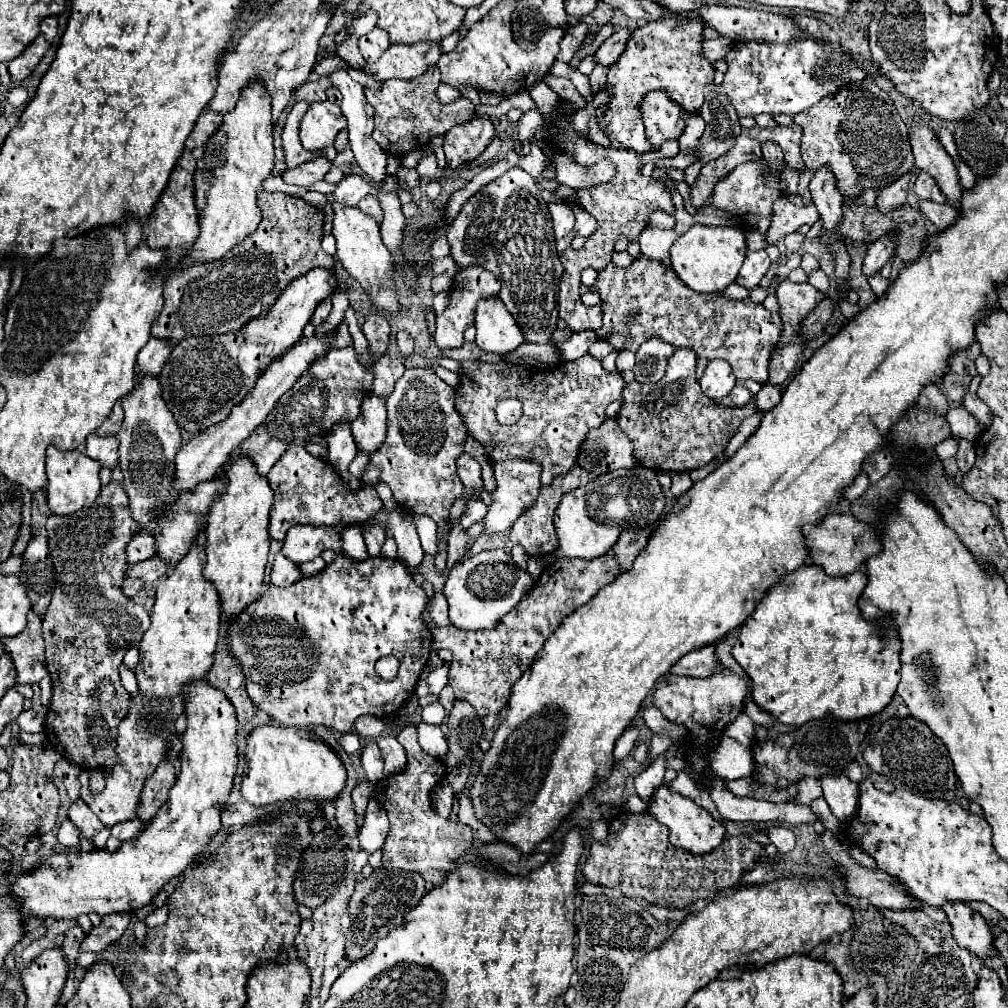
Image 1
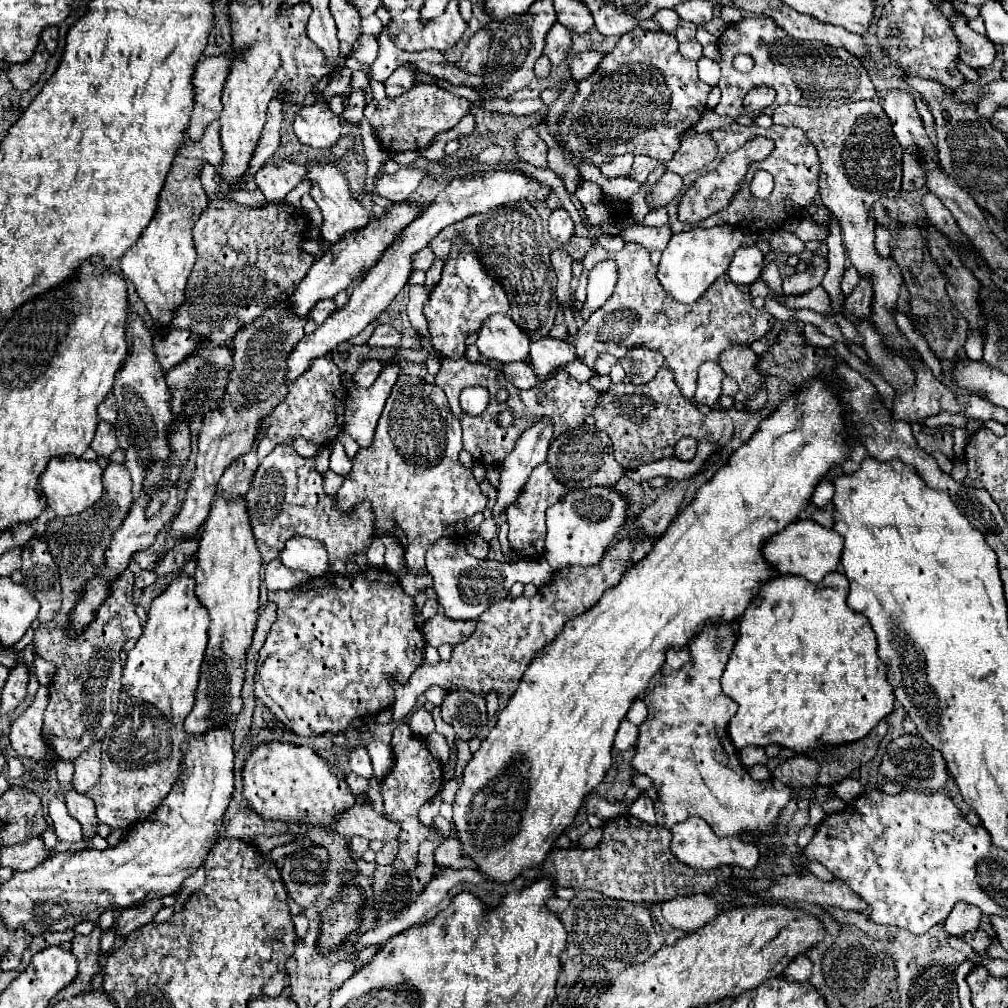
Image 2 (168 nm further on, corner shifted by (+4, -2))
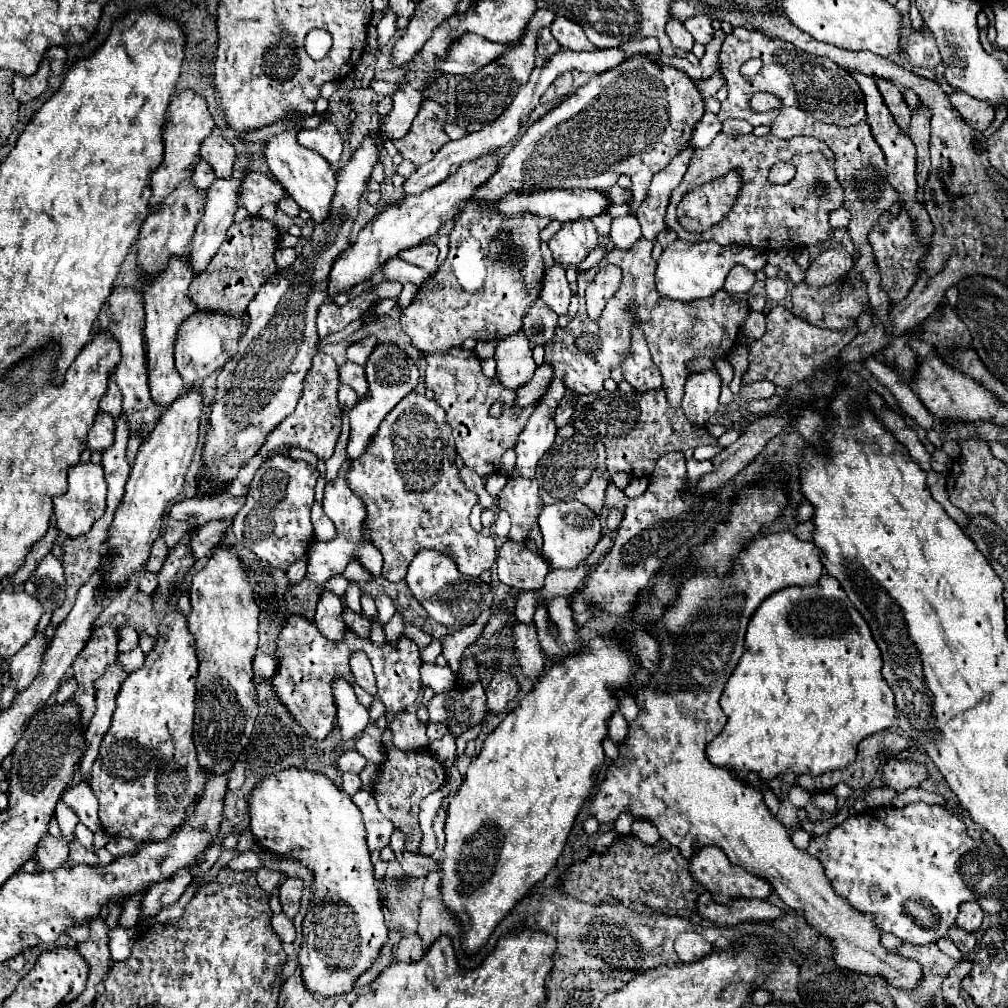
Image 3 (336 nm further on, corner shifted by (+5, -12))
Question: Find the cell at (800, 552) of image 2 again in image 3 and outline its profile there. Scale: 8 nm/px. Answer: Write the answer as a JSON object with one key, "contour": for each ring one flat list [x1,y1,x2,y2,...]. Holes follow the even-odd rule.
{"contour":[[773,532,761,534,751,544,747,544,735,560,735,568,727,578,713,578,713,574,697,572,681,584,675,606,665,612,663,620,657,622,657,626,651,628,653,636,661,644,659,670,657,674,637,670,637,674,631,678,631,694,639,704,639,716,633,724,629,724,627,740,619,746,619,760,609,764,607,778,599,786,597,798,593,798,589,812,599,822,615,822,621,810,629,808,635,818,645,818,653,822,661,838,677,846,685,858,693,856,695,846,719,846,727,854,729,862,749,870,755,876,767,878,767,882,775,888,775,892,789,908,803,912,807,922,817,932,831,938,835,950,833,960,837,966,871,976,881,974,893,986,913,988,923,976,921,966,915,960,907,960,899,954,893,954,891,950,885,950,879,944,879,930,875,928,873,920,853,910,845,898,835,894,817,858,793,846,785,826,767,808,763,794,739,780,733,770,713,766,705,754,707,742,721,734,723,726,727,724,727,716,719,706,719,698,729,676,733,674,733,668,745,652,743,640,753,612,769,594,787,586,815,586,821,574,821,548,817,548,813,542,799,540,793,532]]}

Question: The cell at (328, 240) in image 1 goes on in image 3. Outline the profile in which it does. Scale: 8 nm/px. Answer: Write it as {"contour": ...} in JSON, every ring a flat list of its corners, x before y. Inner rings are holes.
{"contour":[[281,248,281,250,277,250,277,266,279,268,289,268,289,266,293,266,295,260,297,260,295,248]]}

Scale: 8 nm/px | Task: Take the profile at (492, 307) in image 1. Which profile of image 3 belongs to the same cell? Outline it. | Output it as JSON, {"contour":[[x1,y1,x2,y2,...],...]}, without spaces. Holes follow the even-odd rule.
{"contour":[[509,334,499,340,495,348,497,378,507,388,519,388,531,380,537,364,531,356,531,346,525,334]]}

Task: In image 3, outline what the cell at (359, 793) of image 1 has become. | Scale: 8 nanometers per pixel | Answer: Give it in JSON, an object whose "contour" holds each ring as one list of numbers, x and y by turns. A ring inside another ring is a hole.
{"contour":[[343,774,343,784,341,784,341,788,343,788,349,796,353,796,353,794,361,788,359,776,357,776,357,774]]}

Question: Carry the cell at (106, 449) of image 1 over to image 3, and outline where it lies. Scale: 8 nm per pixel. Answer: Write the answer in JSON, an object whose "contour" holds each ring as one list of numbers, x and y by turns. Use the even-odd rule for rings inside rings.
{"contour":[[97,414,87,436,87,448,91,452,105,452,109,446,113,446,113,422,115,420,109,414]]}

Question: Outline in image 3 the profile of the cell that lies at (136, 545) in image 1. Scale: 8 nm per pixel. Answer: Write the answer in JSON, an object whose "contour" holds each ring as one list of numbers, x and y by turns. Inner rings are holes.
{"contour":[[159,536,152,545,152,550,146,563,147,570,157,574,162,568,168,553,169,548,164,538]]}

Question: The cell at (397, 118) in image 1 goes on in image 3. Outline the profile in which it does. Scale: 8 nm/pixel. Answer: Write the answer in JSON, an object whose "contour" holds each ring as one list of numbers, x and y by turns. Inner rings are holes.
{"contour":[[425,98,409,134,405,134,405,138,393,140,393,144,403,158,421,166,429,162,445,142,449,142,449,136,443,130,445,124,447,108,435,102,433,98]]}

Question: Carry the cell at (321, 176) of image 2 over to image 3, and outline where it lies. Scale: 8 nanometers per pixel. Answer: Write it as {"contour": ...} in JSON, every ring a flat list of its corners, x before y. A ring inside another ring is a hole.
{"contour":[[283,132,267,142,265,150,267,166,269,172,281,182,281,186,287,190,287,194,311,214,311,220,315,224,327,222,331,214,331,204,333,204,333,194,335,194,335,172,331,169,330,164,317,152,307,150,297,144,295,132]]}

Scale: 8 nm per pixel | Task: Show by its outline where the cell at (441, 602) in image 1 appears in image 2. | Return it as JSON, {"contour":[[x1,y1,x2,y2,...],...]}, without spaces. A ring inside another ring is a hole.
{"contour":[[436,614,434,618,426,620,426,624,422,626,422,634,426,642,436,648,442,644,456,646,462,640,470,638,474,630,476,630,476,620,452,620,444,614]]}

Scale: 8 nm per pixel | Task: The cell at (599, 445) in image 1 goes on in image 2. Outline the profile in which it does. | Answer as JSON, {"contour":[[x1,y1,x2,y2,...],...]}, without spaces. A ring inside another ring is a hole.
{"contour":[[584,424,552,440,546,464,554,472,556,480,562,482,568,490,590,488,590,486,614,486,620,480,620,476,624,476,624,468,614,460,612,444,606,432,598,430,596,426,584,426]]}

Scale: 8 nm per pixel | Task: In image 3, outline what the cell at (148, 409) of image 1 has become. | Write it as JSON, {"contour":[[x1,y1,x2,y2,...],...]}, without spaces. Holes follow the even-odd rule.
{"contour":[[115,286,115,290,105,300,105,306,99,312,97,324,101,330,109,330,119,340,121,362,113,372,113,380,123,394,123,414,129,420,129,430,139,434,141,440,145,440,153,430,153,426,159,422,161,414,167,410,167,406,153,402,149,390,149,368,145,358,145,336,143,336,145,312,141,302,141,292,137,292,137,288,133,286]]}

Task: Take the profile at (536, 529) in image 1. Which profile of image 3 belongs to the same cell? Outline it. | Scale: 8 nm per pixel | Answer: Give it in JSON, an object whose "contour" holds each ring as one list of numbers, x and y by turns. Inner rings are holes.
{"contour":[[509,478,505,488,499,492,499,508,511,516,509,540,525,544,537,516,543,510,539,496,539,482,527,478]]}

